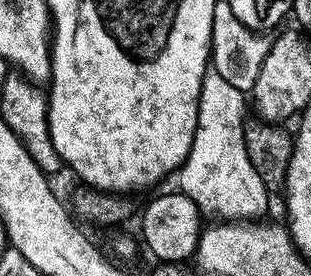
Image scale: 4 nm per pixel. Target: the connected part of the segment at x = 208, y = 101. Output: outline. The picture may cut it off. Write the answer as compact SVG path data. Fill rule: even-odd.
M214 66L208 67L201 82L201 94L199 98L199 113L197 114L197 130L193 134L193 146L185 158L185 162L177 173L178 191L184 192L199 207L204 217L214 218L219 222L255 222L267 212L267 196L269 190L265 182L261 182L257 170L253 170L253 162L249 162L249 153L245 150L245 138L243 137L243 126L245 115L243 111L248 110L249 104L245 99L245 93L237 90L230 82L225 82L221 74L217 74Z

